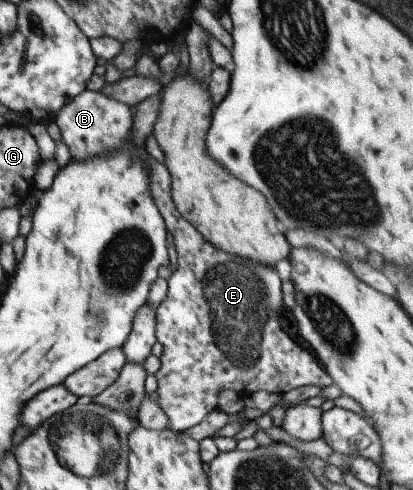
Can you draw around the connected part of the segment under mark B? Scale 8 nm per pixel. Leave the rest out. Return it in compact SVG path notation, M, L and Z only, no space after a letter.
M86 89L84 93L63 106L55 117L54 121L61 130L61 138L71 154L71 159L81 162L87 157L119 151L129 137L133 115L125 103L105 96L102 92Z

